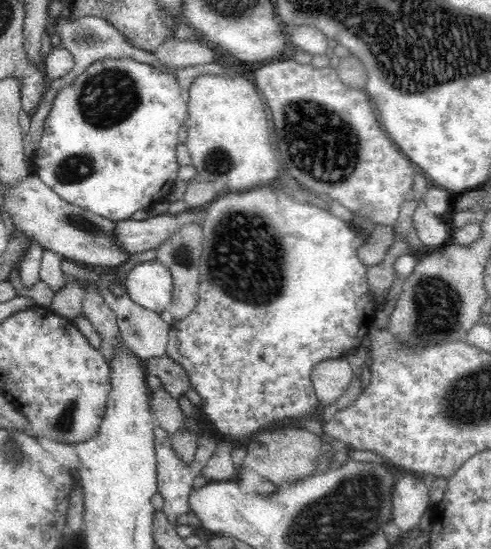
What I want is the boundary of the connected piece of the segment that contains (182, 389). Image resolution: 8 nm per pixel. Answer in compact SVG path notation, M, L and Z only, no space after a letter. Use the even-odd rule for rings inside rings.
M165 354L160 358L144 361L144 367L146 376L156 376L160 380L161 386L176 400L186 395L191 387L184 367Z

